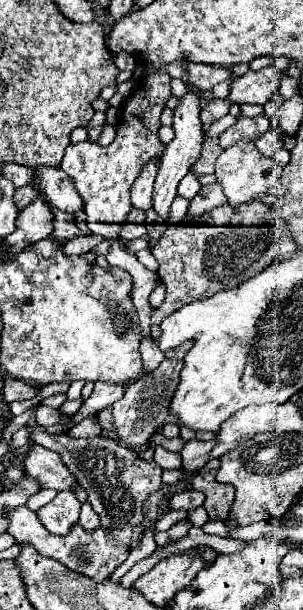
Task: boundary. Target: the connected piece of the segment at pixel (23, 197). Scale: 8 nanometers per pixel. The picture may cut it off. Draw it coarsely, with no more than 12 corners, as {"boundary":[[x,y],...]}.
{"boundary":[[30,187],[16,189],[16,203],[24,209],[38,195]]}

